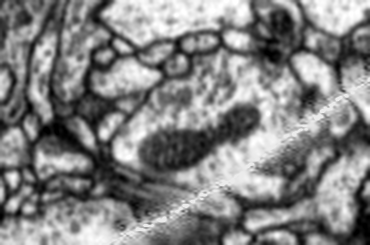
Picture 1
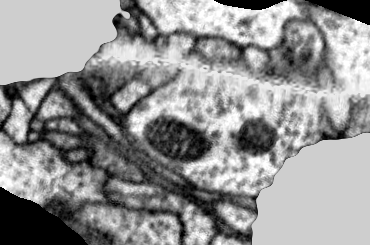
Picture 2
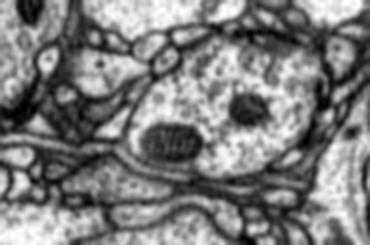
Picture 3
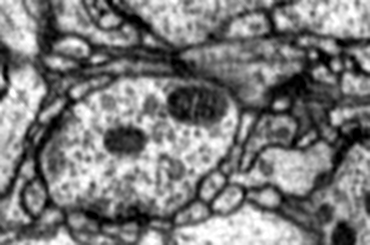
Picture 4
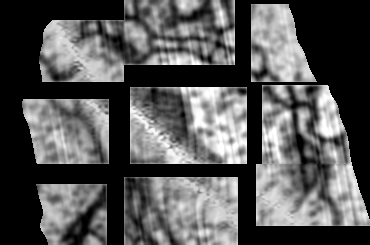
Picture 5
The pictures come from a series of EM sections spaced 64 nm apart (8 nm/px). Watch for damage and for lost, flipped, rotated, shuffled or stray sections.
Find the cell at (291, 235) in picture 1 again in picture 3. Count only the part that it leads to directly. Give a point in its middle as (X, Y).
(269, 243)

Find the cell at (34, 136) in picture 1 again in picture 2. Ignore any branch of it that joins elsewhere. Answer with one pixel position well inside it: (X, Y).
(33, 94)

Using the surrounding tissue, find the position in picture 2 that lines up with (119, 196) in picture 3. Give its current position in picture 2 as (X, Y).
(106, 167)

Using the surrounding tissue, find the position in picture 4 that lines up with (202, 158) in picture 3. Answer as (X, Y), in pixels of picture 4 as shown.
(167, 88)

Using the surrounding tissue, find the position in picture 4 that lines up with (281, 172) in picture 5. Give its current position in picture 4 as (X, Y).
(93, 198)

